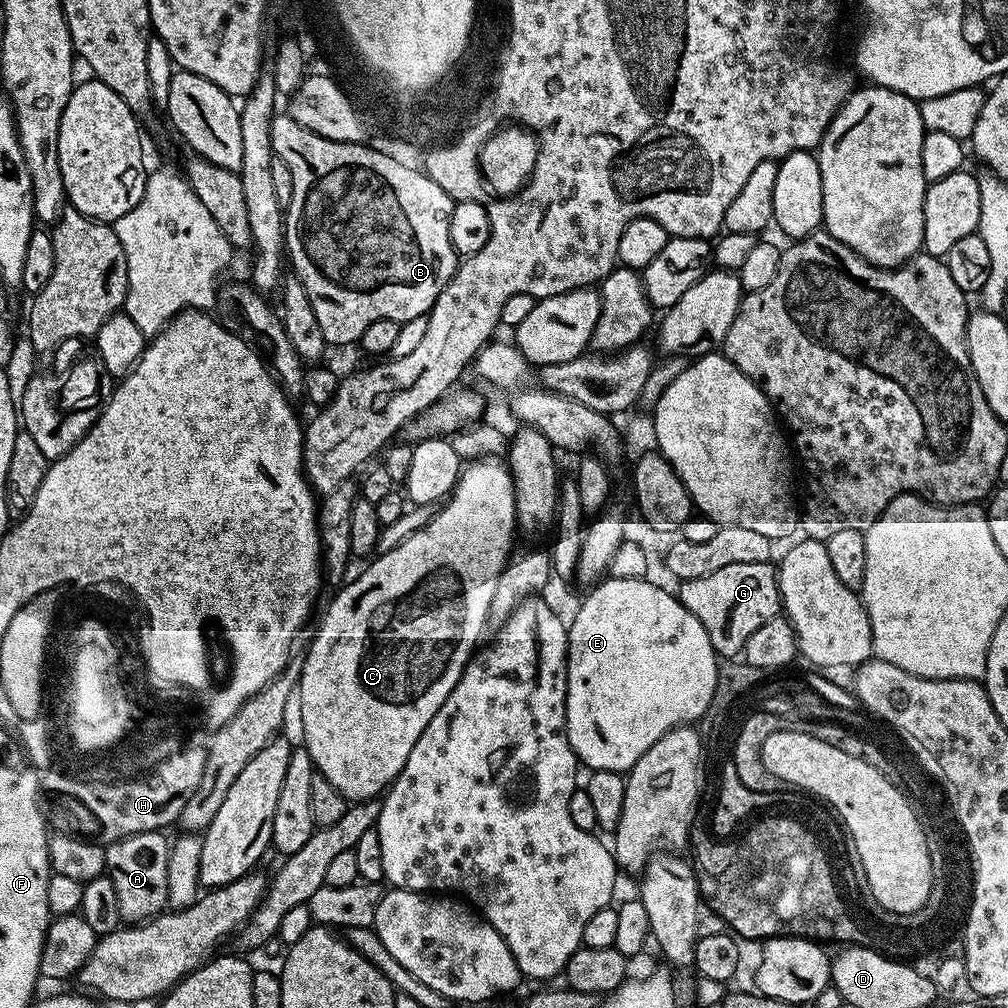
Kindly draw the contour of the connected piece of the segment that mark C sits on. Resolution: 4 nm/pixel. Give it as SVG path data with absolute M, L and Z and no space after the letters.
M500 458L473 460L461 471L456 487L443 501L442 507L433 515L429 524L422 526L422 530L410 534L410 538L394 546L394 550L379 553L371 561L373 564L357 580L350 581L329 602L328 609L324 612L324 621L321 622L320 629L317 630L316 637L313 638L304 660L302 659L298 677L298 704L300 700L300 724L304 727L303 747L307 748L310 758L316 763L317 773L324 776L326 782L330 782L330 786L334 786L334 790L338 790L349 802L379 797L396 781L402 766L406 766L406 758L410 758L410 750L414 750L414 742L422 738L422 730L430 726L430 718L438 714L442 702L450 698L450 690L458 686L458 678L462 678L464 667L467 666L470 657L481 643L479 642L480 635L488 628L490 602L496 593L498 578L514 548L512 535L517 535L517 532L516 499L514 498L512 474L508 471L507 463Z

